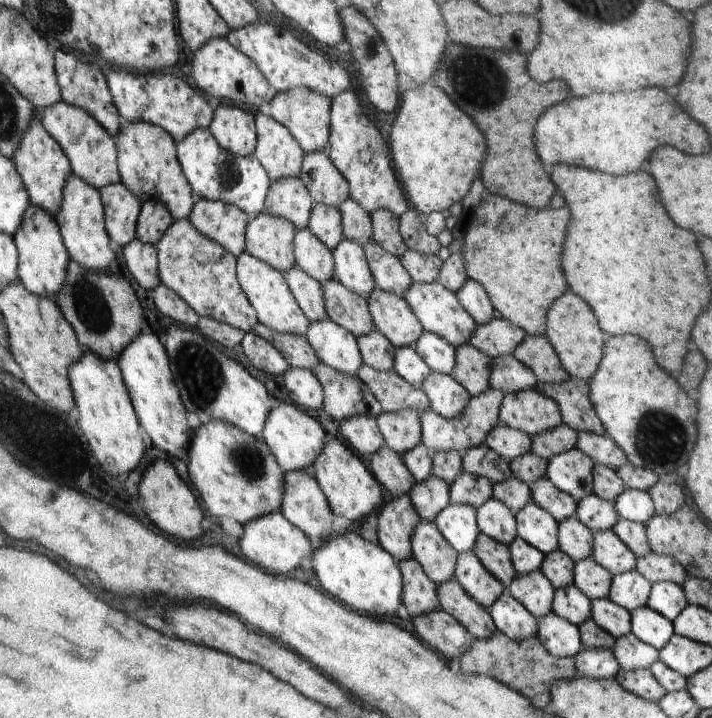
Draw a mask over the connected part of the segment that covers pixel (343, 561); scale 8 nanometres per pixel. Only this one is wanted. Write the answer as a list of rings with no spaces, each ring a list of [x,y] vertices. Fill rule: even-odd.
[[[334,532],[324,538],[316,550],[313,571],[322,588],[350,608],[360,612],[364,610],[376,618],[397,616],[399,605],[402,604],[403,580],[397,562],[379,544],[364,540],[360,534]]]

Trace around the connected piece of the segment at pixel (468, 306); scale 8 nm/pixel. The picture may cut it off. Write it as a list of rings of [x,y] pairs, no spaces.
[[[466,280],[456,297],[462,304],[462,308],[472,316],[472,320],[478,326],[490,322],[497,315],[488,294],[486,294],[486,290],[474,280]]]

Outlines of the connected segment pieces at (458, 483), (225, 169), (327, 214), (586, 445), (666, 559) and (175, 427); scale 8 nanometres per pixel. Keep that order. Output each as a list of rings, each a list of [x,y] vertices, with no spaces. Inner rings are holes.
[[[463,472],[449,486],[450,503],[469,505],[477,510],[492,497],[493,486],[488,478]]]
[[[209,128],[194,130],[192,134],[188,134],[188,137],[176,143],[175,150],[182,174],[190,184],[196,200],[214,200],[236,206],[248,216],[249,221],[264,211],[271,182],[266,170],[260,166],[260,162],[254,156],[238,158],[226,152],[224,148],[218,146]]]
[[[315,204],[308,224],[308,230],[330,250],[334,250],[343,238],[342,216],[338,208],[326,206],[326,204]]]
[[[579,432],[577,436],[576,448],[582,454],[586,454],[594,464],[600,464],[615,471],[627,464],[626,454],[607,435],[598,436],[598,434]]]
[[[653,551],[642,558],[637,558],[637,572],[640,572],[651,585],[656,582],[671,581],[684,586],[688,576],[680,562],[670,556],[656,554]]]
[[[152,330],[140,331],[140,334],[122,350],[117,364],[122,372],[124,385],[130,394],[138,423],[144,428],[152,444],[168,455],[186,461],[189,441],[192,440],[195,430],[188,425],[186,408],[173,382],[168,356],[157,334]]]

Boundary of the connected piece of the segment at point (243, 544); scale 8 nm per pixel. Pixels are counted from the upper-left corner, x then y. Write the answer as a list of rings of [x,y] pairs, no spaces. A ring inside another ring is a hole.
[[[278,511],[256,520],[250,520],[243,526],[244,534],[240,538],[240,548],[246,554],[248,560],[252,560],[254,564],[258,564],[262,570],[268,570],[276,576],[282,576],[286,572],[290,572],[300,566],[304,558],[312,554],[312,546],[306,534],[292,526],[284,516]]]

